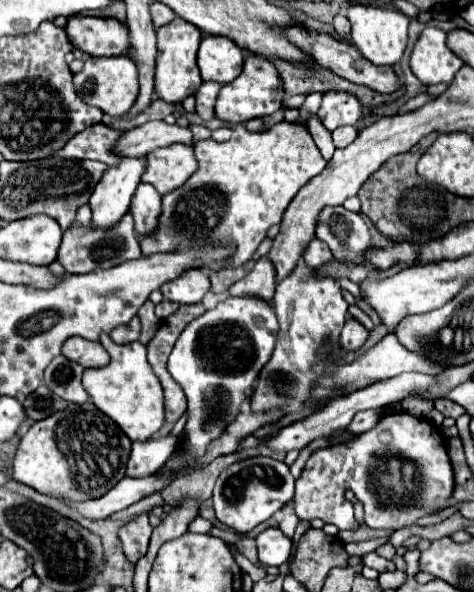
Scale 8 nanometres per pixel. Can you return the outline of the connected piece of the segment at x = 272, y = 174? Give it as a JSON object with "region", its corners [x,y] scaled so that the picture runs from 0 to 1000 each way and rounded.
{"region":[[[589,206],[559,223],[525,223],[513,209],[492,213],[492,230],[479,240],[454,240],[445,233],[420,236],[407,247],[407,260],[416,270],[416,287],[407,297],[365,328],[344,331],[344,361],[335,368],[335,385],[314,402],[293,402],[302,432],[373,422],[373,419],[407,419],[407,416],[454,416],[466,409],[496,409],[500,429],[492,443],[479,449],[517,446],[542,416],[559,405],[559,395],[572,382],[593,375],[597,358],[622,328],[669,294],[681,291],[686,270],[669,253],[652,223],[639,213],[614,206]]]}

